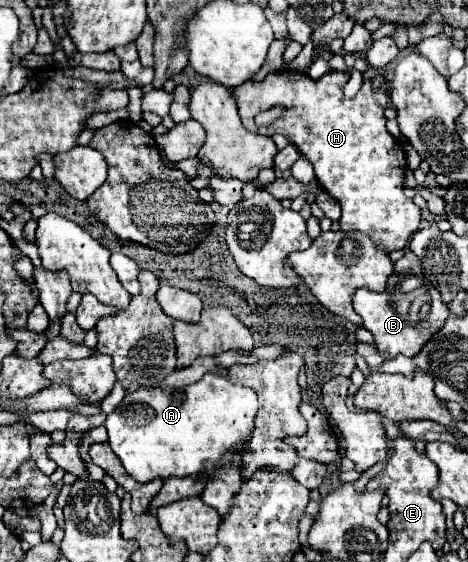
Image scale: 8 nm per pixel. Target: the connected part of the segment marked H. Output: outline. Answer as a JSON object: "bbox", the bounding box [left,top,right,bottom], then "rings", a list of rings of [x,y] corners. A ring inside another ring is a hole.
{"bbox":[233,71,421,251],"rings":[[[273,71],[263,81],[249,81],[241,87],[233,89],[233,95],[239,105],[239,117],[243,121],[243,127],[255,133],[263,133],[267,137],[281,133],[285,135],[305,159],[311,161],[315,169],[315,177],[319,187],[329,193],[333,199],[341,205],[341,231],[359,231],[363,235],[369,235],[373,243],[377,243],[379,251],[395,251],[405,249],[413,233],[419,229],[421,223],[421,209],[403,195],[403,179],[407,171],[407,157],[397,139],[387,131],[383,109],[387,105],[387,85],[383,85],[377,93],[371,89],[371,81],[365,81],[361,91],[353,99],[343,97],[343,87],[349,81],[347,73],[331,71],[323,75],[319,81],[309,79],[301,71]],[[275,105],[287,107],[287,113],[273,121],[269,127],[257,127],[253,117],[265,109],[271,109]]]}

